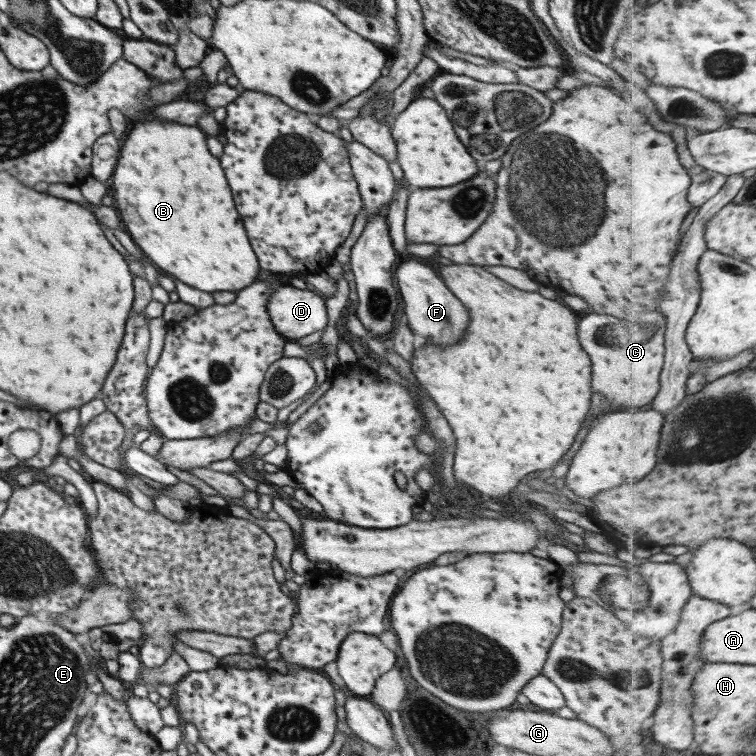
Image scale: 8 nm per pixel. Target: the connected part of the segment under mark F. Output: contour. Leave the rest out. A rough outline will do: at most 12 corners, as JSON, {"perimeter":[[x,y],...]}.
{"perimeter":[[406,259],[394,273],[409,330],[457,342],[467,310],[433,270]]}

